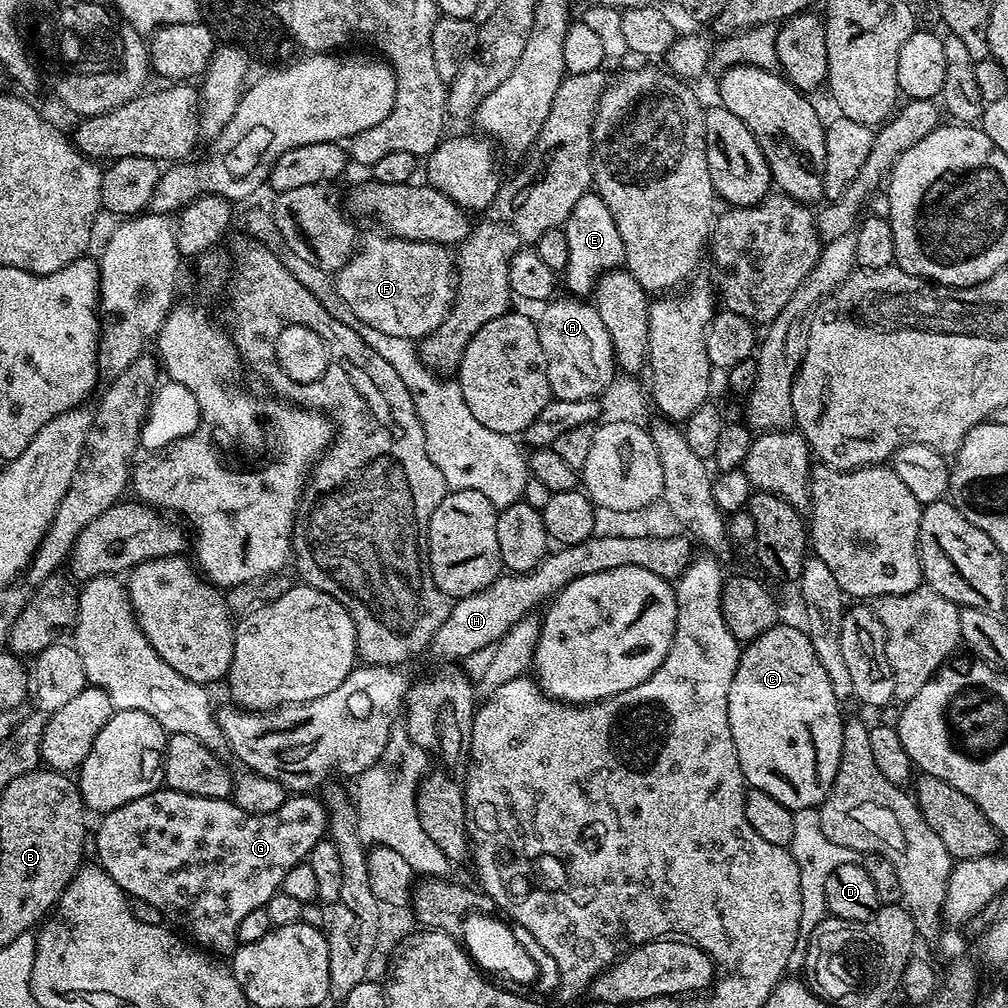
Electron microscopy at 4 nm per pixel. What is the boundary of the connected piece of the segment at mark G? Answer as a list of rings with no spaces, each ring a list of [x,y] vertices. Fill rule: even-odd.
[[[164,786],[155,794],[134,798],[131,804],[122,806],[114,812],[107,813],[106,818],[100,824],[100,860],[99,865],[107,868],[108,873],[116,878],[125,892],[136,896],[140,900],[149,900],[156,908],[164,908],[168,916],[176,924],[184,924],[184,928],[192,936],[204,940],[203,947],[224,948],[227,944],[235,945],[236,924],[242,922],[246,914],[250,914],[252,908],[262,908],[267,905],[269,898],[278,890],[278,886],[283,885],[284,877],[292,867],[296,867],[301,862],[307,861],[309,852],[314,850],[314,846],[319,840],[325,839],[326,836],[326,808],[316,804],[317,797],[312,794],[296,794],[274,813],[258,814],[246,813],[238,807],[235,802],[228,800],[219,800],[218,798],[202,798],[201,796],[188,796],[184,792],[179,792],[173,788]]]

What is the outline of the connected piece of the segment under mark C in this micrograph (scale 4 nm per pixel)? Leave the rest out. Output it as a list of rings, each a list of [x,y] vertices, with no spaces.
[[[777,622],[757,640],[749,640],[743,645],[738,670],[730,682],[730,734],[734,738],[734,750],[738,754],[747,787],[770,794],[770,798],[782,802],[782,806],[786,806],[792,813],[807,808],[819,809],[834,782],[834,774],[838,774],[838,762],[842,754],[842,704],[836,699],[830,686],[829,669],[824,669],[819,655],[821,653],[810,642],[803,627],[791,628],[784,622]]]

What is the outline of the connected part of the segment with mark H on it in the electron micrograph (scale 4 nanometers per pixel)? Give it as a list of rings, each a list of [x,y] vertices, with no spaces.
[[[594,534],[586,538],[586,542],[577,544],[566,544],[549,551],[542,563],[540,563],[533,572],[525,574],[502,574],[486,590],[478,594],[463,596],[457,599],[448,609],[446,622],[436,631],[436,637],[432,641],[430,648],[438,655],[450,660],[463,662],[467,660],[470,654],[474,654],[483,648],[492,648],[504,635],[512,629],[517,621],[521,620],[532,608],[536,608],[540,603],[543,605],[550,597],[561,592],[570,582],[580,580],[586,574],[598,574],[599,572],[613,572],[618,566],[642,566],[645,572],[658,574],[661,580],[675,582],[680,579],[680,575],[688,569],[690,561],[693,559],[693,545],[689,537],[684,534],[680,536],[600,536]]]

